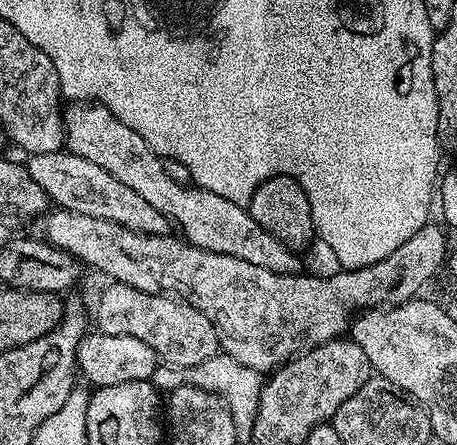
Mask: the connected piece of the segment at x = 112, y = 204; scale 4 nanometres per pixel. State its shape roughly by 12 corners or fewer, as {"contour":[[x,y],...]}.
{"contour":[[67,151],[26,164],[53,206],[130,231],[170,222],[98,163]]}

